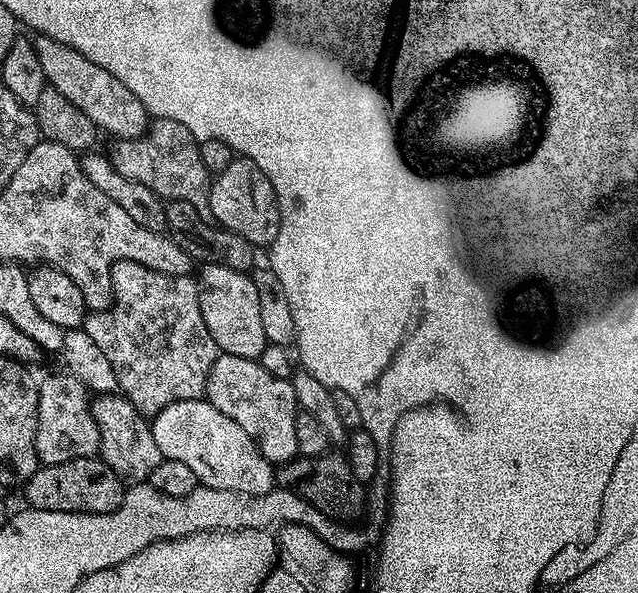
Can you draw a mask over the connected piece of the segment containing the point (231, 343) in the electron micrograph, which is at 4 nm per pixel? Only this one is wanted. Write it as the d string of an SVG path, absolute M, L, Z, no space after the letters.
M204 263L198 268L199 271L199 291L197 287L197 302L199 312L203 318L203 325L207 330L212 342L222 354L236 355L246 359L258 360L259 354L269 346L267 334L263 329L263 320L257 307L257 299L251 292L251 285L247 281L248 276L242 271L234 271L221 265Z

